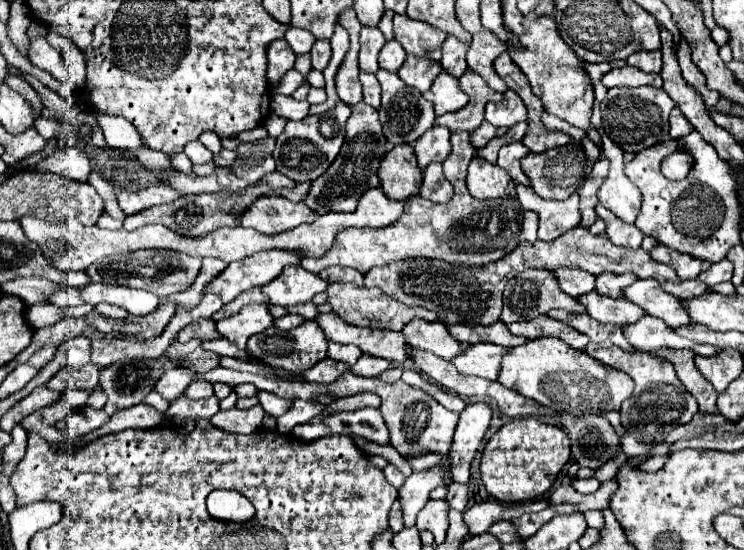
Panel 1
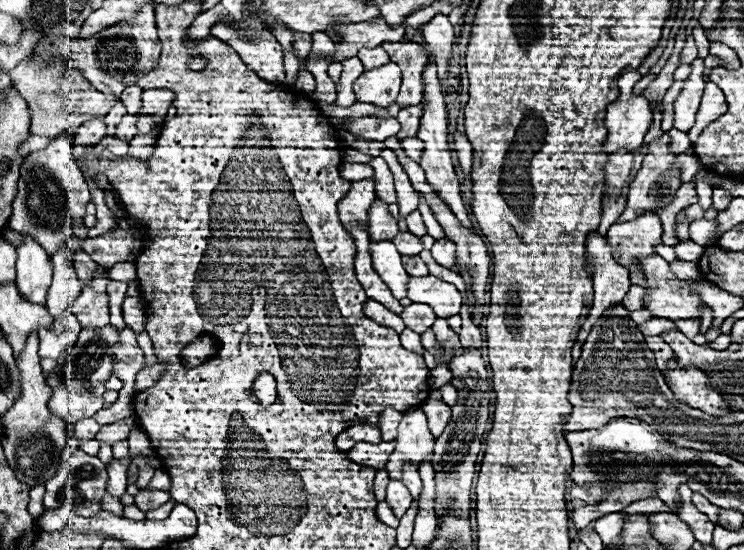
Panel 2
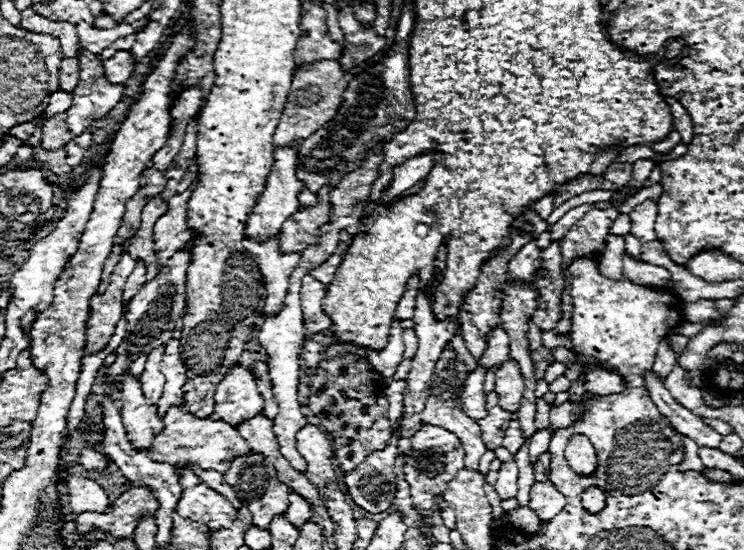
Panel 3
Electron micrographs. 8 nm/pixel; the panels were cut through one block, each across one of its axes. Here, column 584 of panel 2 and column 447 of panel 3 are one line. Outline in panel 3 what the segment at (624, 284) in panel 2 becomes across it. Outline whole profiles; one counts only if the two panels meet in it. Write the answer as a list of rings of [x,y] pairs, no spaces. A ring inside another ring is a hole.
[[[420,292],[418,300],[416,300],[416,310],[414,310],[414,316],[412,316],[414,324],[416,324],[416,336],[418,336],[418,350],[412,358],[412,368],[408,372],[408,386],[406,386],[406,392],[404,392],[404,412],[402,412],[402,430],[400,430],[400,439],[398,441],[398,453],[401,457],[410,456],[412,452],[412,445],[410,438],[406,437],[406,432],[416,432],[420,430],[422,422],[418,418],[418,414],[424,410],[424,404],[426,404],[426,398],[428,398],[428,388],[430,388],[430,376],[434,372],[434,366],[440,358],[440,352],[444,348],[444,344],[454,336],[454,332],[460,328],[460,322],[458,320],[450,320],[450,322],[440,322],[436,320],[434,312],[432,312],[432,298],[426,294],[426,292]]]

